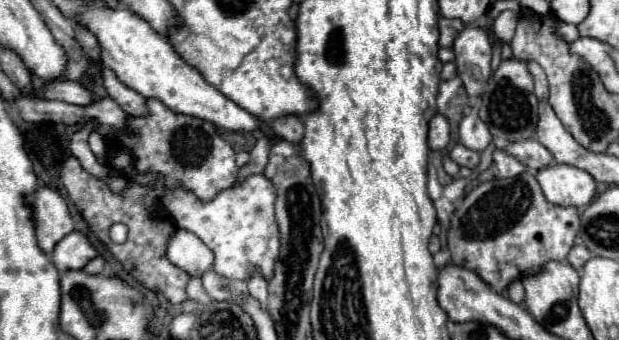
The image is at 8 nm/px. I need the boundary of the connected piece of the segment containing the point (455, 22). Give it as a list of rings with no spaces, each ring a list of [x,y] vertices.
[[[441,17],[439,19],[439,47],[451,47],[457,33],[465,27],[465,23],[461,19],[447,19],[447,17]]]

